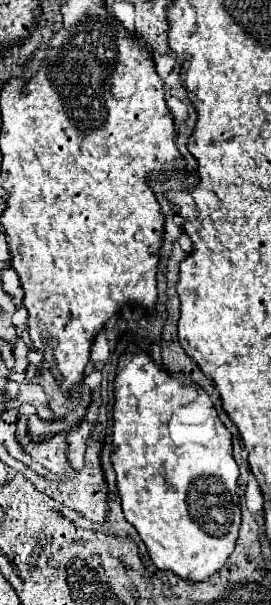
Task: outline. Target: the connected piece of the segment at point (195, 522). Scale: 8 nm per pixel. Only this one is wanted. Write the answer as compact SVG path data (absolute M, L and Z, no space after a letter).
M131 345L121 357L119 357L119 367L117 367L117 377L113 383L113 393L115 393L115 405L113 405L113 453L111 453L111 463L113 469L117 473L117 489L121 495L121 507L123 507L123 515L125 519L137 529L139 537L143 539L151 561L159 567L159 569L169 569L173 573L177 573L183 579L191 579L191 581L205 581L209 579L213 573L217 573L227 557L233 553L235 549L235 541L237 541L237 531L239 531L239 523L241 523L241 509L239 509L239 485L237 485L237 477L239 477L239 467L231 455L231 433L229 429L221 423L209 395L205 393L203 387L195 385L191 381L191 377L185 371L177 371L177 373L169 373L167 369L161 369L157 363L153 363L153 359L143 353L139 347Z

